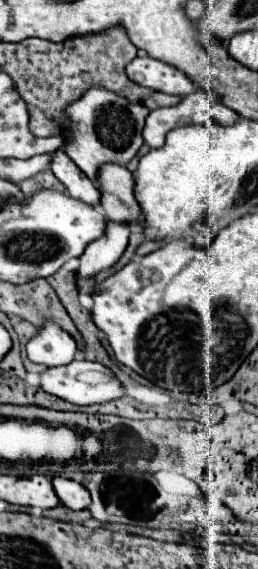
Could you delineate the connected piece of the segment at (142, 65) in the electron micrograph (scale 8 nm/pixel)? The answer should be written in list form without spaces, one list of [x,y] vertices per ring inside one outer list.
[[[135,57],[125,67],[125,73],[131,81],[149,87],[153,91],[181,95],[181,97],[197,91],[197,87],[193,87],[193,83],[189,83],[189,79],[181,75],[181,71],[151,57]]]

